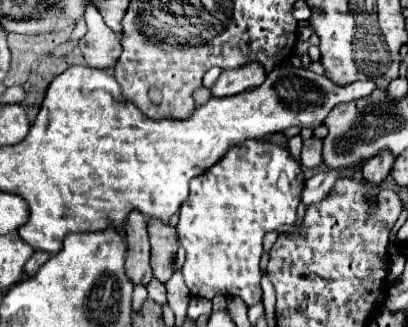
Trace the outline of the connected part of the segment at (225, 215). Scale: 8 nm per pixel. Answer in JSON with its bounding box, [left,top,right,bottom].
[178,139,302,306]

